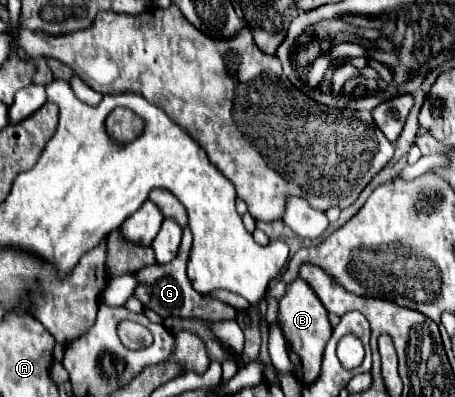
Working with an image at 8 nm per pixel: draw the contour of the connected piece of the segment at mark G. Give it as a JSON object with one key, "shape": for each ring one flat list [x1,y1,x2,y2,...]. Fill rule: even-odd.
{"shape":[[184,228,182,234,182,244,180,244,180,252,178,256,170,262,170,264,152,264,152,266,144,266,142,270,138,270,138,282,144,288,136,288,136,298,144,302,146,308,152,308,154,312,158,312,160,316,168,318,168,316,176,316,176,318,198,318,198,320,236,320,236,310,216,298,204,296,200,292,196,292,192,288,192,284,188,282,186,276,186,262,188,262,188,250,192,244,192,234,188,228]]}

